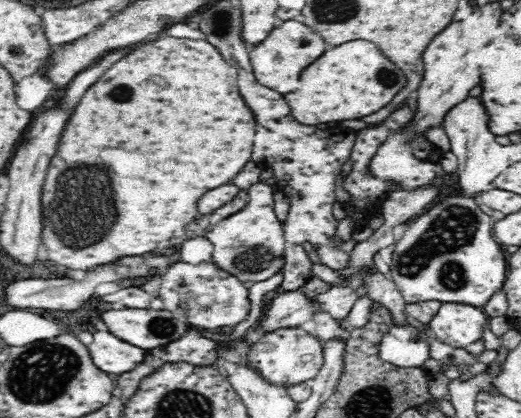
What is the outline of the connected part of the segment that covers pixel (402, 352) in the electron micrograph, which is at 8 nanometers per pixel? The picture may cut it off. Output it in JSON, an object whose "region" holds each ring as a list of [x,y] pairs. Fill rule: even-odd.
{"region":[[[392,326],[382,337],[380,359],[400,368],[418,368],[430,358],[428,345],[417,339],[411,327]]]}

